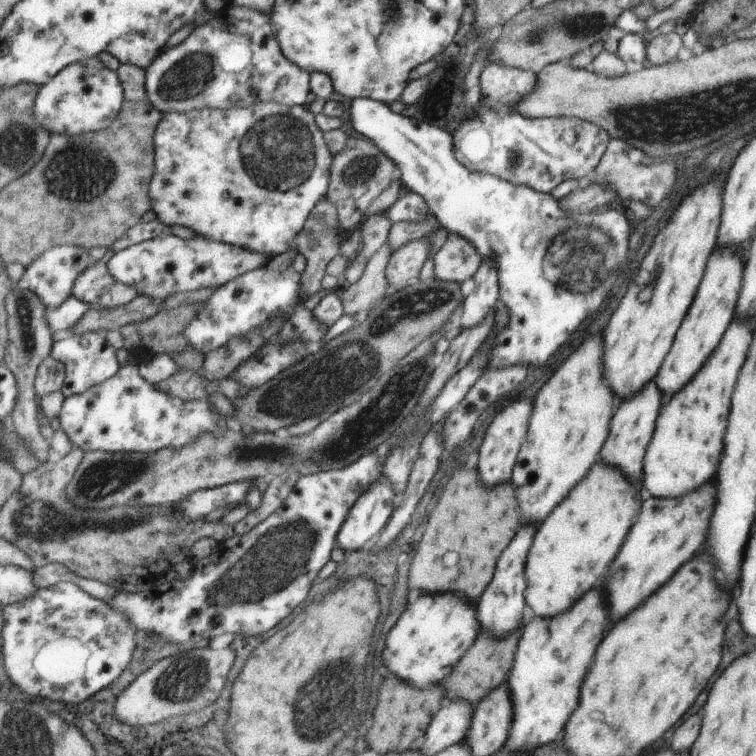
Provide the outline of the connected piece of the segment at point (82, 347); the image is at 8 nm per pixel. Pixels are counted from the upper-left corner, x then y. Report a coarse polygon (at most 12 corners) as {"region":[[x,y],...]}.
{"region":[[106,333],[58,341],[63,393],[79,395],[123,367]]}

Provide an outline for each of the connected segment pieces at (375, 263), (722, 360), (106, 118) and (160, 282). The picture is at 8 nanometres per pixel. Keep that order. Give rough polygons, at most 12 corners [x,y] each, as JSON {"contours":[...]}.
{"contours":[[[384,243],[362,276],[342,291],[343,314],[357,321],[390,287],[385,268],[392,254]],[[736,318],[704,370],[664,404],[644,488],[710,482],[752,342]],[[100,58],[42,87],[35,116],[52,134],[95,133],[126,102]],[[198,234],[117,252],[109,269],[141,294],[222,288],[266,253]]]}

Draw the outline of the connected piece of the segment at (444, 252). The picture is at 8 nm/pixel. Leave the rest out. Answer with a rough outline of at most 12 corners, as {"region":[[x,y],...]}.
{"region":[[449,233],[434,256],[434,278],[461,283],[483,258],[462,235]]}

